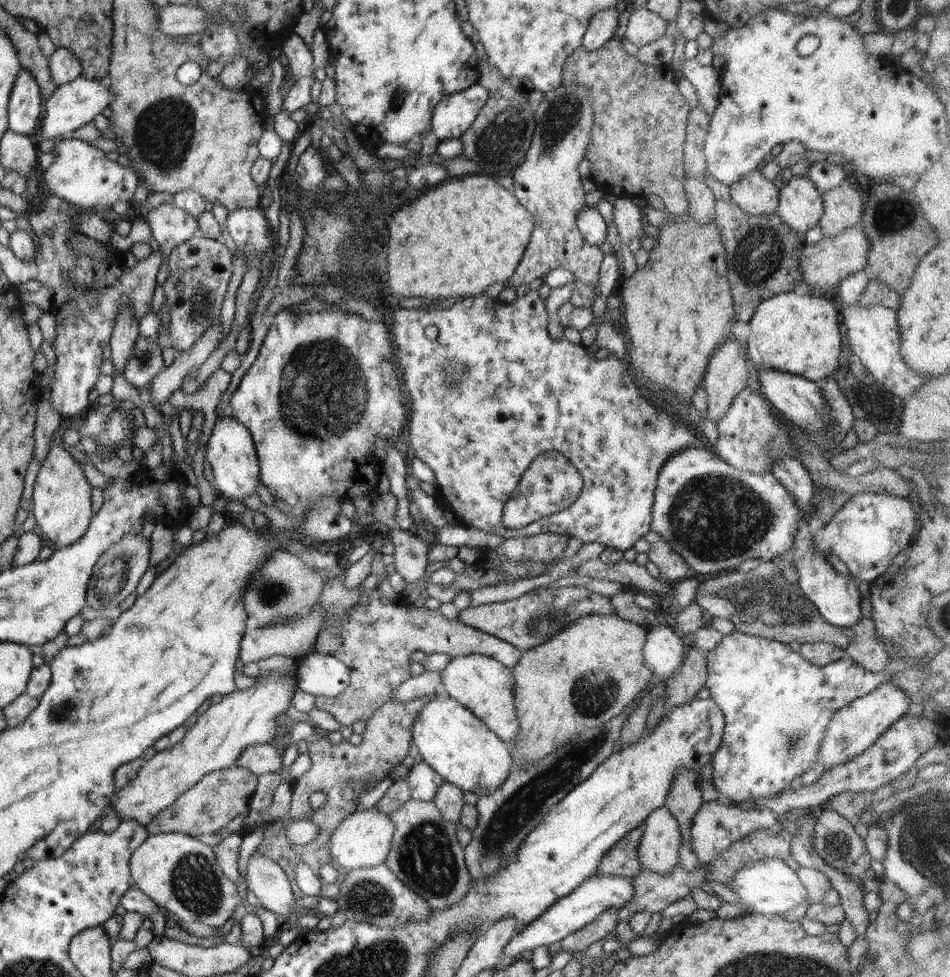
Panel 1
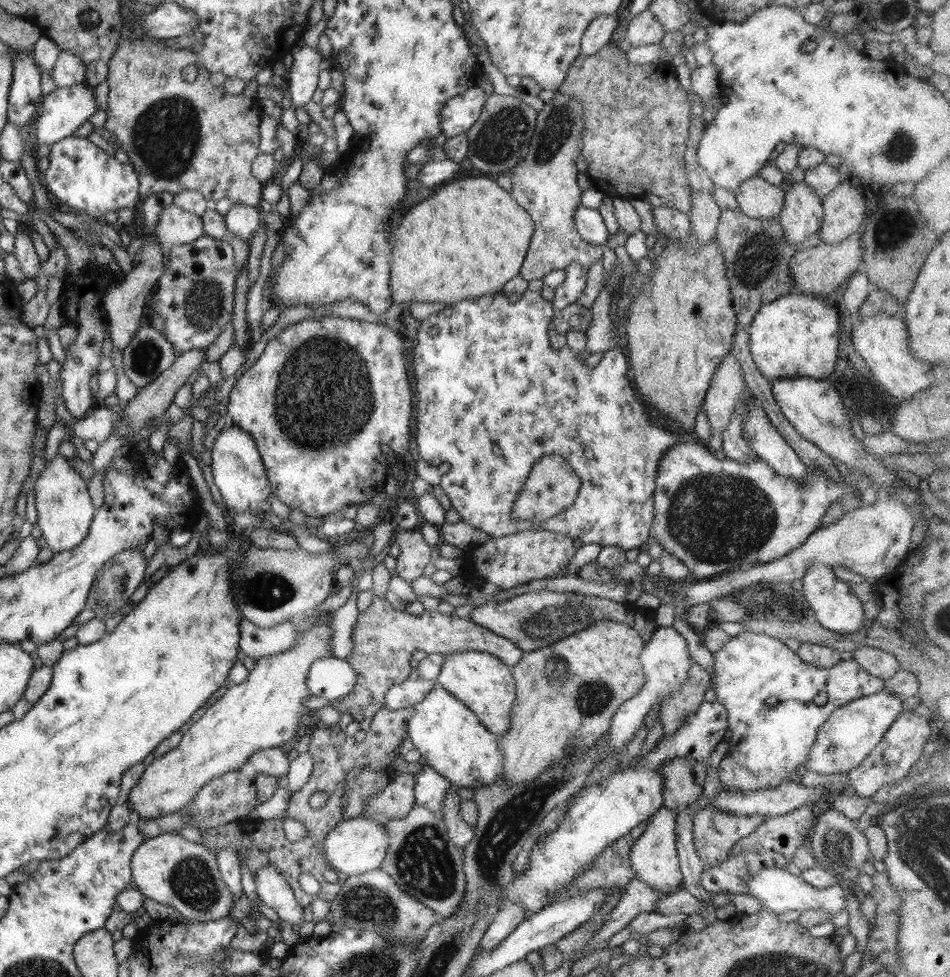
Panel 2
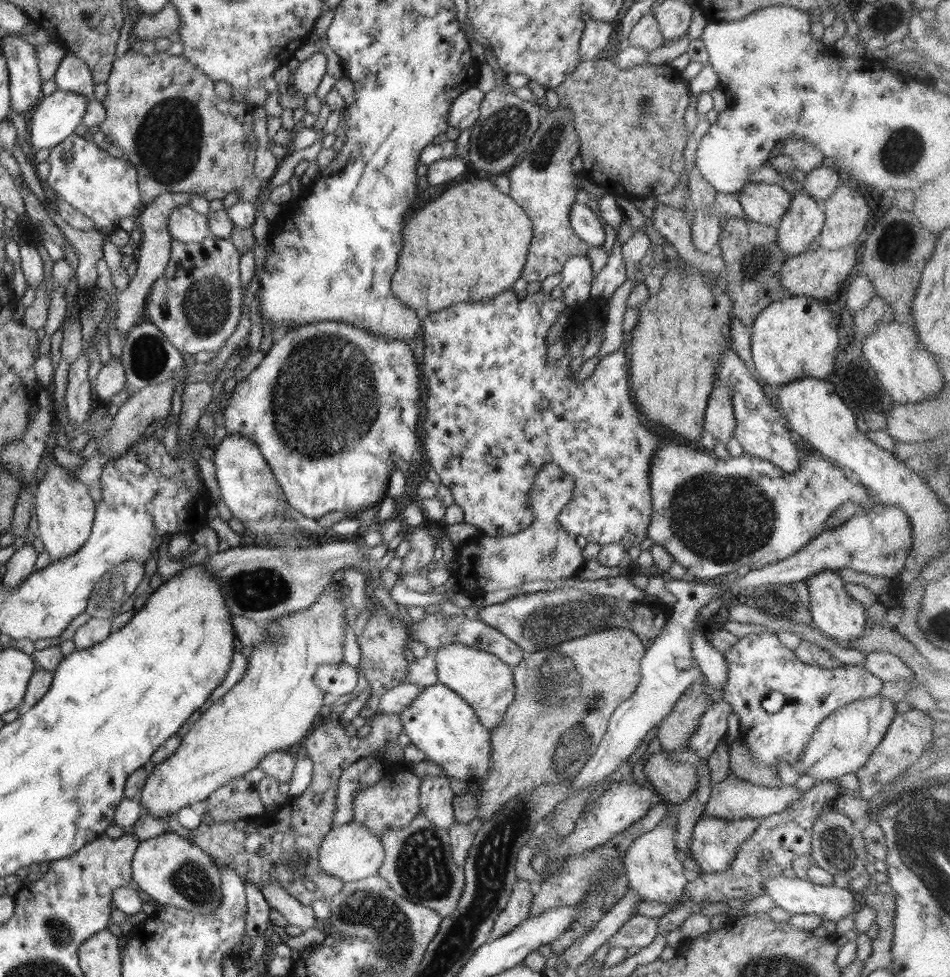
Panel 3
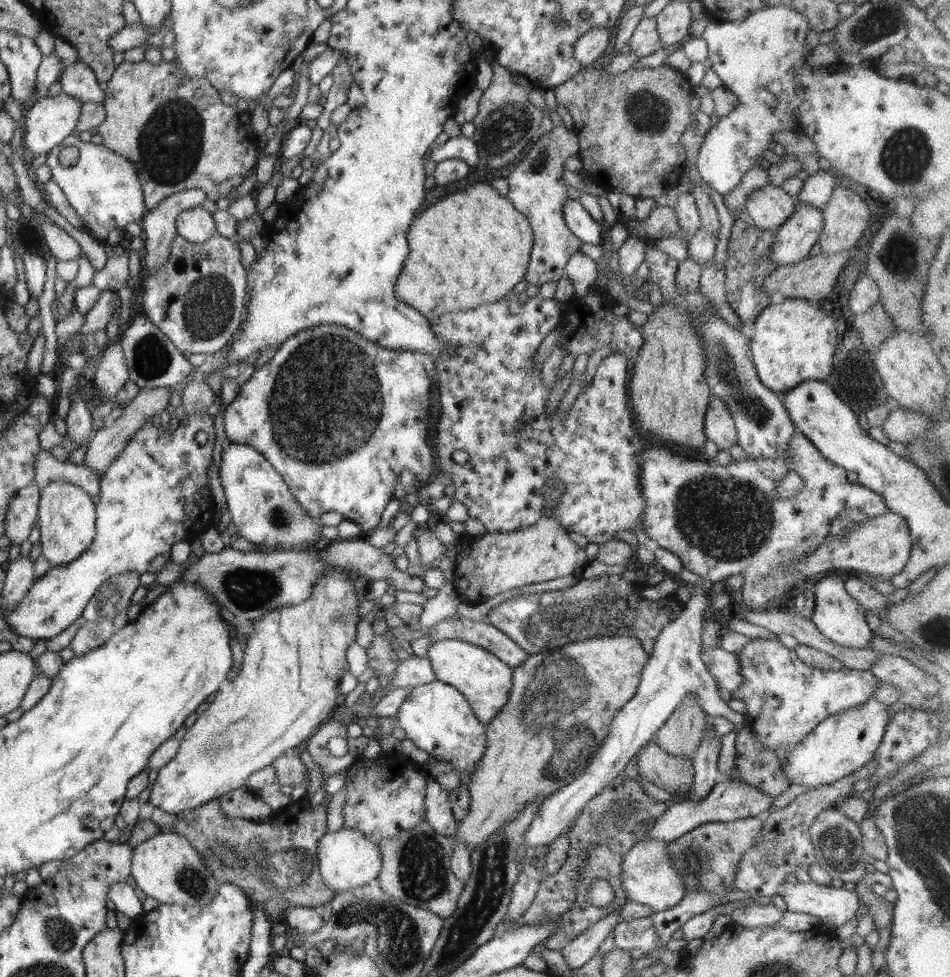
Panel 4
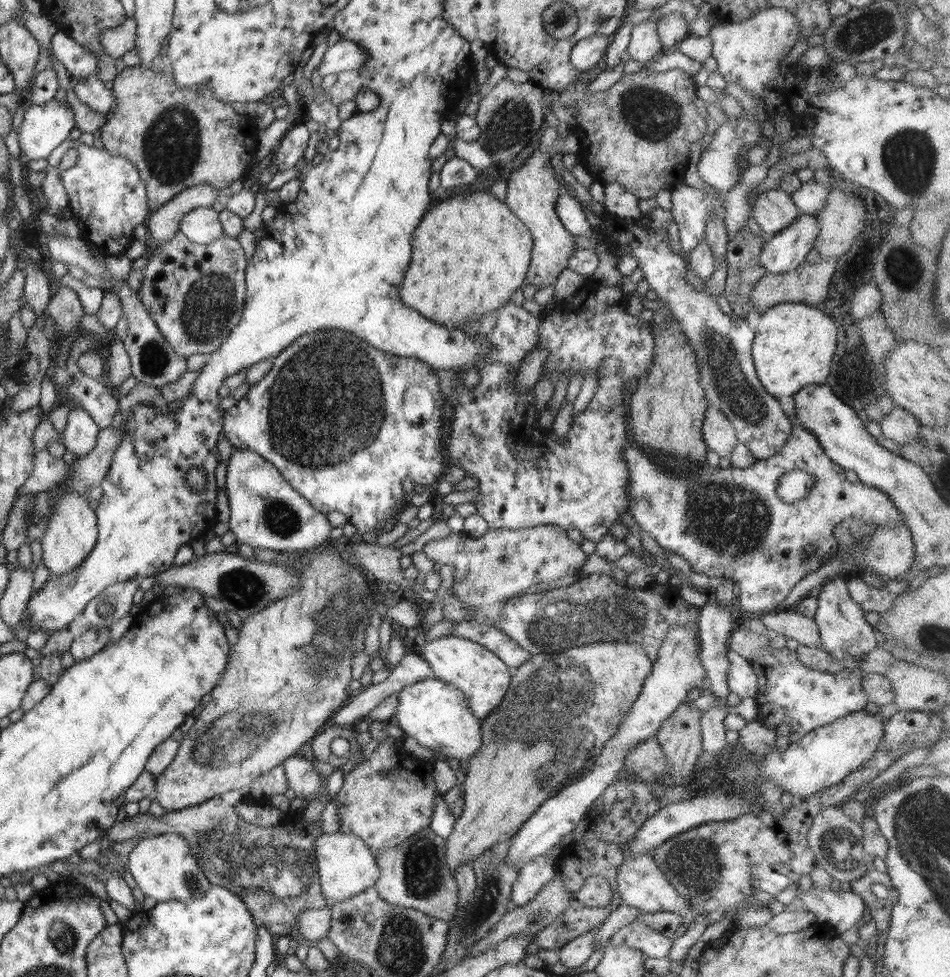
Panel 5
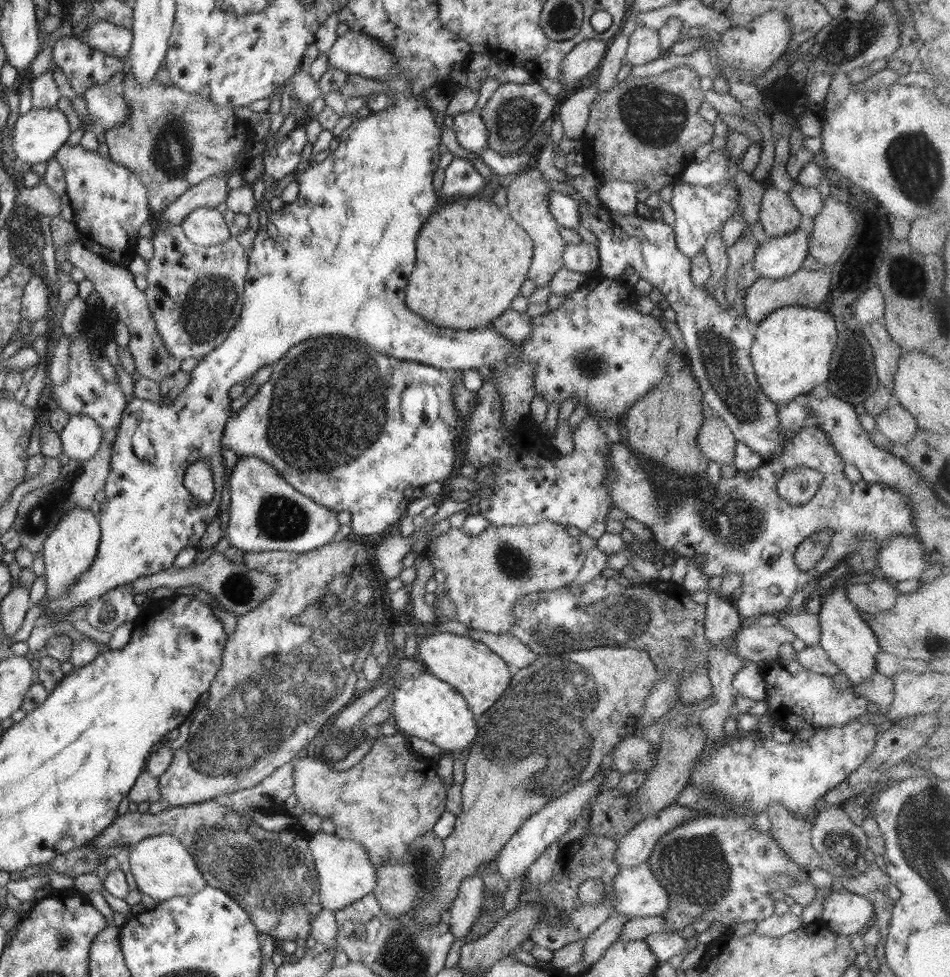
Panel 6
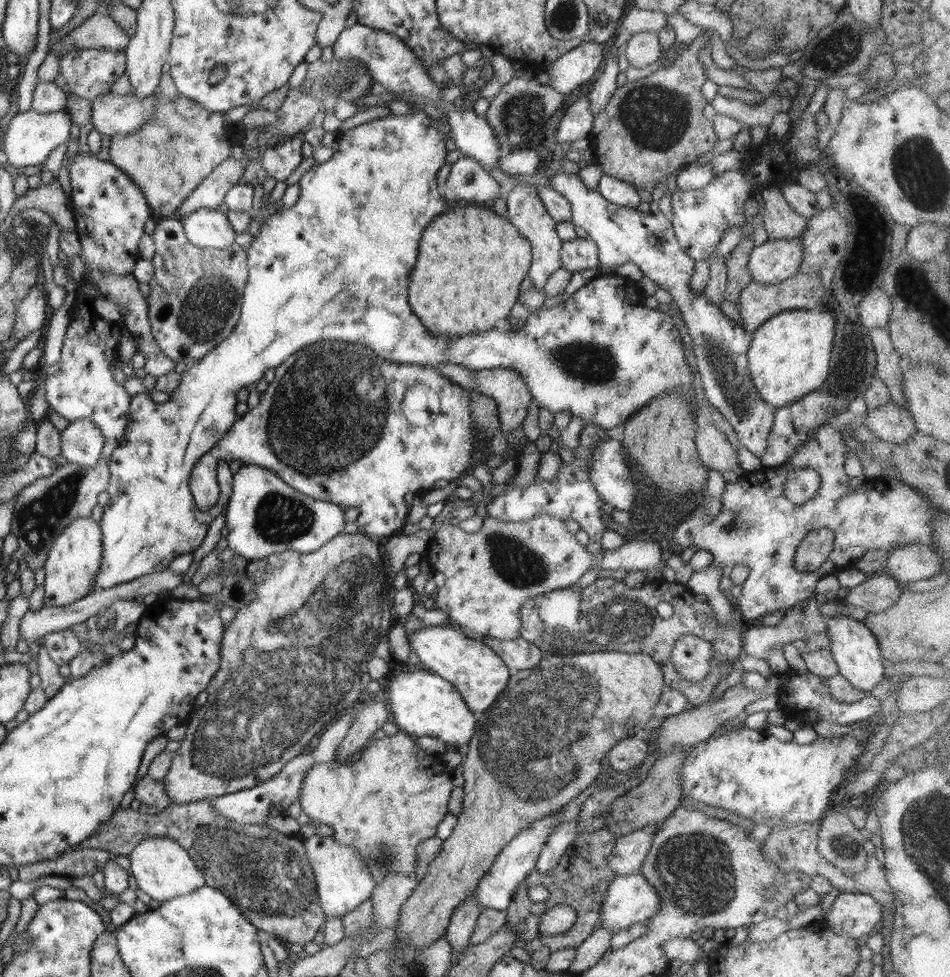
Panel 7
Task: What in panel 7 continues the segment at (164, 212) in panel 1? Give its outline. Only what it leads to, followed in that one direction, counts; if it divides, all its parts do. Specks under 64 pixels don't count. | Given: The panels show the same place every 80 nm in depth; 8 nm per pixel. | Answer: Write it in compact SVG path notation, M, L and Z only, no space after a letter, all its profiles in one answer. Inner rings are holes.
M199 208L182 218L187 239L198 248L223 249L236 238L236 231L225 213L218 209Z

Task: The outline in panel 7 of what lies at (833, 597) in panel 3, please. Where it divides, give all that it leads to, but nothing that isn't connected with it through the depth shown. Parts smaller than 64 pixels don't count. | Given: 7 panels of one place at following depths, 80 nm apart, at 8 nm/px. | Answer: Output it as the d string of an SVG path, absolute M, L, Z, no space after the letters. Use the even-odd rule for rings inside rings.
M845 615L832 616L826 617L826 629L830 639L828 650L834 657L839 673L845 676L852 686L869 691L887 676L884 667L885 660L881 656L876 636L864 626L864 623Z

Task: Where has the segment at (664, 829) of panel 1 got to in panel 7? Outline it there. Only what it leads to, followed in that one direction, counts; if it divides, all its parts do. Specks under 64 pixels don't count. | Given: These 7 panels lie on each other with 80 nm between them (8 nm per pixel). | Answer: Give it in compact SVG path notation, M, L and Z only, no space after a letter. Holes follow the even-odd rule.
M642 873L626 876L615 875L603 902L600 927L608 927L612 932L616 932L636 923L647 922L660 910L660 907L660 897L656 889Z

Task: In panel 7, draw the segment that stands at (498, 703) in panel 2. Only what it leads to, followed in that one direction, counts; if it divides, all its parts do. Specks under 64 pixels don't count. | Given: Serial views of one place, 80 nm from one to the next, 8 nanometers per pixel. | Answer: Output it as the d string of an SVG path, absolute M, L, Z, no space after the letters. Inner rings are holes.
M447 624L422 625L421 629L408 635L408 642L426 669L452 684L474 714L491 707L508 684L509 668L500 657L485 643L467 637Z

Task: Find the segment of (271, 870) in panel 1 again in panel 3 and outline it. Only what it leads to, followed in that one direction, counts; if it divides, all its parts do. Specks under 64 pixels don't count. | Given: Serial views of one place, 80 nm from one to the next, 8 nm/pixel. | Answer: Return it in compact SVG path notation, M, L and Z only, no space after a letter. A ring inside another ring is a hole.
M266 880L261 893L269 907L280 912L290 925L298 926L304 931L314 928L318 920L311 907L298 902L279 882Z

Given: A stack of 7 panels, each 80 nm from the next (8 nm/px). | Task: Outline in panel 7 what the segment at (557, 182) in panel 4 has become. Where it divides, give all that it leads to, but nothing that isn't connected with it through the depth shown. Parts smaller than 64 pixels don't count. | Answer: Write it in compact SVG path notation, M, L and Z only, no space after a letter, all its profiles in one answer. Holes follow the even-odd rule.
M518 183L507 187L505 197L508 220L531 242L532 260L527 274L534 287L543 288L550 275L561 267L560 251L563 241L557 233L557 222L546 212L535 185Z

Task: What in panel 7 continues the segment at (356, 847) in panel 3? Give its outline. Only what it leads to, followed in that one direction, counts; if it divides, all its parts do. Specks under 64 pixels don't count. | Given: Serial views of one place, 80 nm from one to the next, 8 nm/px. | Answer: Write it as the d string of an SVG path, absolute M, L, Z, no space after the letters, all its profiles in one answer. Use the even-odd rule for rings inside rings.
M318 833L303 840L309 858L321 907L326 917L340 917L359 907L371 898L376 885L370 870L352 845L340 844L333 836L320 836Z

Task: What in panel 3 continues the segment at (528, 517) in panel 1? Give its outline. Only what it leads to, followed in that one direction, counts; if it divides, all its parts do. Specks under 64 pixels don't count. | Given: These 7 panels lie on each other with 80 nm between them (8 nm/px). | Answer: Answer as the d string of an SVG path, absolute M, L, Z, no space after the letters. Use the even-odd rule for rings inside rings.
M546 463L542 466L533 480L527 500L534 513L532 525L514 535L490 537L482 534L482 538L473 538L468 546L472 576L468 572L468 580L457 582L460 591L471 596L487 597L492 592L517 589L528 582L573 577L586 561L575 538L560 527L557 517L564 505L570 503L574 489L574 479L557 464Z

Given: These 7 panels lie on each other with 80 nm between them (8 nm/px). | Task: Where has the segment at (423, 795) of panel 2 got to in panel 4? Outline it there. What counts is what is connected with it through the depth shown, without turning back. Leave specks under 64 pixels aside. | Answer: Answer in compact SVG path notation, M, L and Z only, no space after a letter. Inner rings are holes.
M433 779L428 781L424 806L425 821L439 835L451 837L456 834L458 821L454 818L448 803L448 791L444 790L438 781Z

